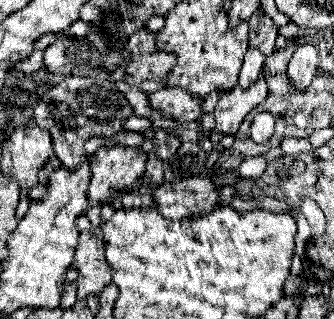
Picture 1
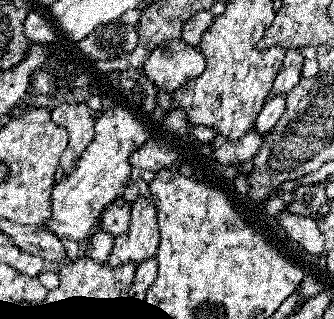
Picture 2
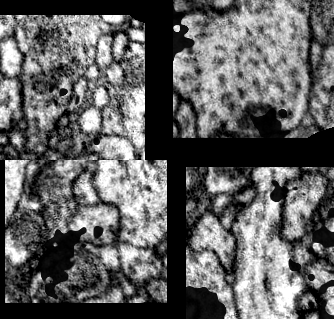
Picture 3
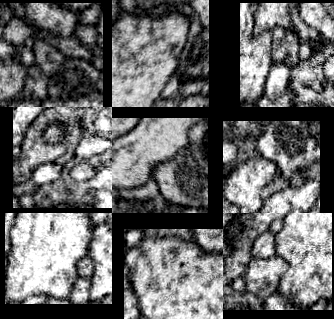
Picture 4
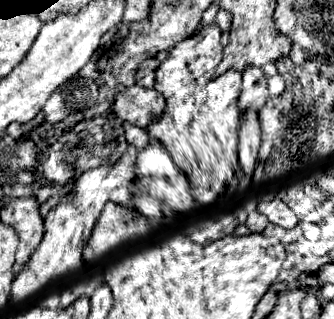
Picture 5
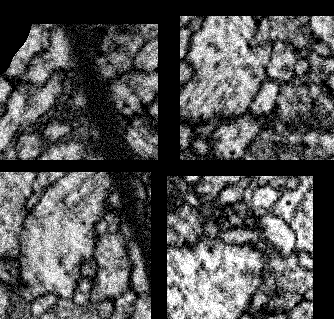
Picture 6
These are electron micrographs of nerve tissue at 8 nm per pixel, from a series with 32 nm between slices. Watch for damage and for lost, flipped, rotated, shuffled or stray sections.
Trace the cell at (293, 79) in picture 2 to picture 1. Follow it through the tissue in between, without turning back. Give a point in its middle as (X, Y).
(262, 33)

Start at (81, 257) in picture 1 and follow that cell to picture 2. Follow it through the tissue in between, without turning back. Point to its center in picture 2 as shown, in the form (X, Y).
(141, 241)

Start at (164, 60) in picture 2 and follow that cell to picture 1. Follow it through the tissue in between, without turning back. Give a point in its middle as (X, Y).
(146, 71)

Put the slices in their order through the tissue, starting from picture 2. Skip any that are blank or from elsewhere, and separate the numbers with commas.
2, 5, 3, 6, 4, 1

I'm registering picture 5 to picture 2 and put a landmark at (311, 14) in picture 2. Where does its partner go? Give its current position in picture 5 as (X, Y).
(258, 32)

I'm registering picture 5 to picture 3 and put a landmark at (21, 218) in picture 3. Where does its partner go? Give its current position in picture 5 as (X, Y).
(78, 82)

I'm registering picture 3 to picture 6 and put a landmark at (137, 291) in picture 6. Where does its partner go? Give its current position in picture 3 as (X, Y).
(186, 97)

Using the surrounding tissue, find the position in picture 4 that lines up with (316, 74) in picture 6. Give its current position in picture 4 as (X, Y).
(317, 60)

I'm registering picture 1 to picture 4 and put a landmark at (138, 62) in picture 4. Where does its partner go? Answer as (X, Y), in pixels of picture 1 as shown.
(247, 258)

